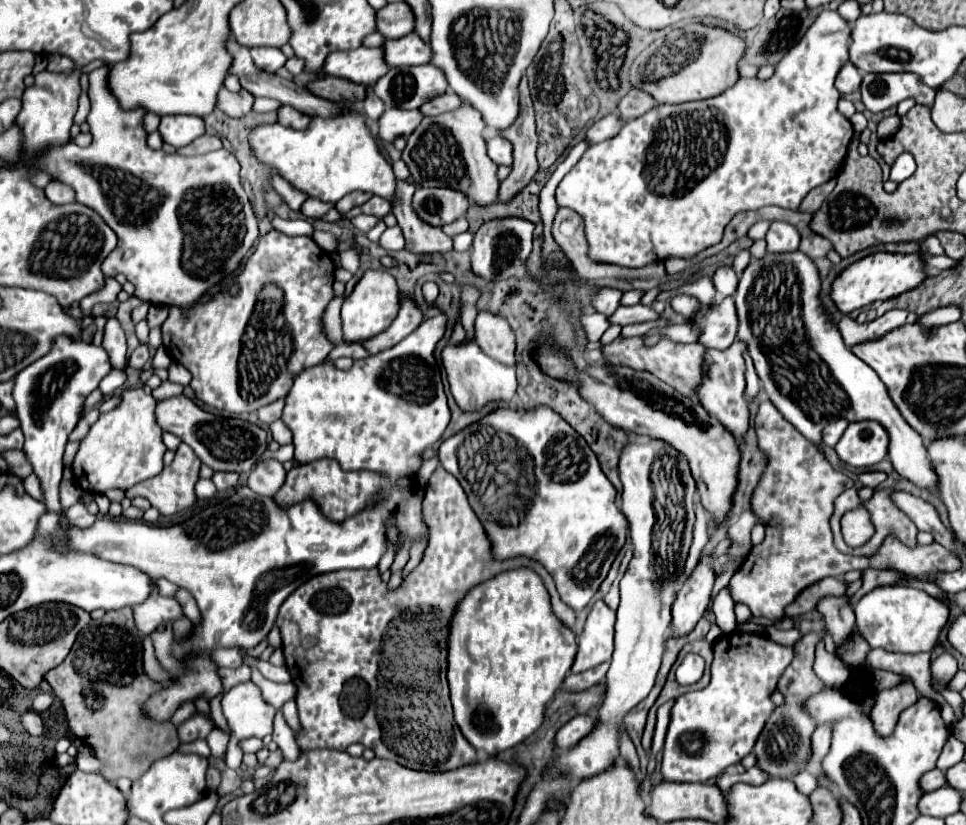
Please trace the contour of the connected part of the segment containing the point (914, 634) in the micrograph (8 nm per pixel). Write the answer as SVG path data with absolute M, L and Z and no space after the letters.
M901 585L875 587L863 595L857 605L853 605L853 611L857 617L857 627L871 647L881 647L895 653L931 651L949 621L949 607L943 601L927 595L925 591Z

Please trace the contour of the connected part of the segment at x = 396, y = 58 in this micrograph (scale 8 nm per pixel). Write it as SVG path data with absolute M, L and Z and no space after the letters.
M417 33L401 37L399 41L385 41L387 61L391 67L399 65L425 65L433 57L433 49Z

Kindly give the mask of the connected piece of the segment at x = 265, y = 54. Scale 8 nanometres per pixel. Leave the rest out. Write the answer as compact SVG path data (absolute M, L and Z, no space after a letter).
M253 47L251 57L253 57L253 63L259 69L265 69L267 73L275 73L287 61L287 57L281 53L281 49L275 49L275 47Z

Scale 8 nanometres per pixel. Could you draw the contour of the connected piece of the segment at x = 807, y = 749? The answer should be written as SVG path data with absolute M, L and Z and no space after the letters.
M809 631L805 633L795 645L795 657L791 661L791 665L783 671L781 679L779 679L779 691L783 693L785 701L783 705L775 707L771 717L767 719L761 735L755 741L755 755L757 755L757 767L767 775L767 777L779 777L779 779L791 779L795 777L799 771L805 769L809 757L811 757L811 735L817 729L815 719L809 715L809 711L805 709L805 703L811 695L821 693L823 689L827 689L827 685L815 675L813 671L813 663L815 663L815 649L817 643L821 641L821 633Z

